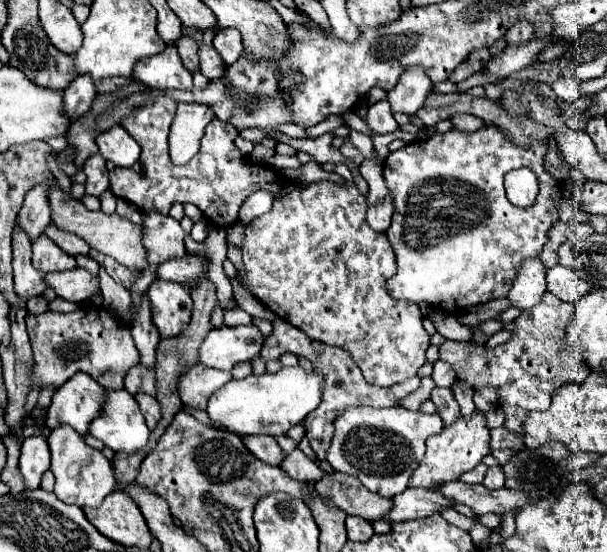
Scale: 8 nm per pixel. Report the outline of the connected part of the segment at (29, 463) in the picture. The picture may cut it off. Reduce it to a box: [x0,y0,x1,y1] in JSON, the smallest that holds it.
[20,434,50,488]

